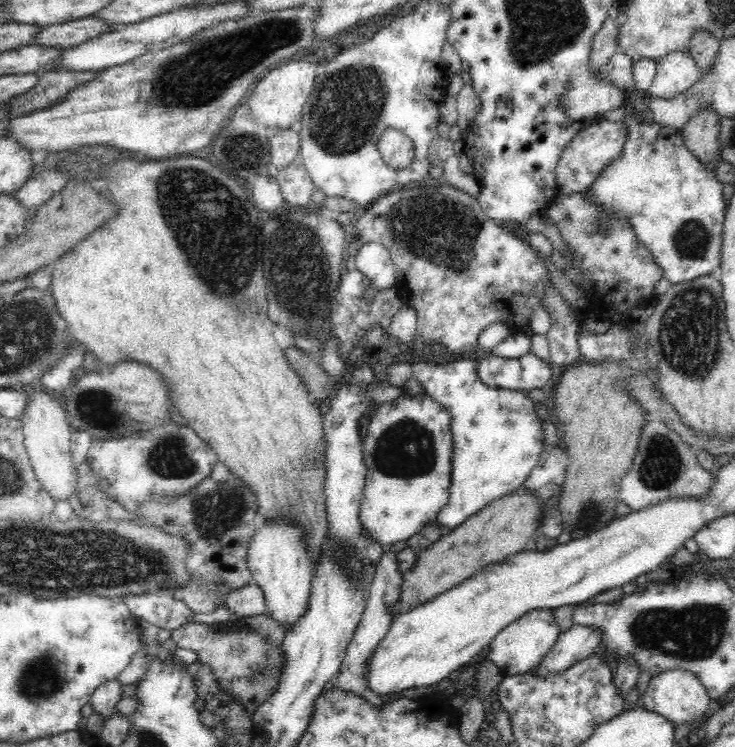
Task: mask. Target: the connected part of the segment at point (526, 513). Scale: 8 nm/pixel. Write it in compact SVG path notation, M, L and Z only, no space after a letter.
M519 488L517 491L502 497L502 500L492 502L482 512L468 518L466 522L455 527L451 533L442 535L434 544L430 544L426 550L416 554L414 566L402 576L402 585L398 590L398 602L394 606L390 606L390 610L388 610L392 621L401 614L406 614L413 608L430 602L439 594L459 586L462 582L466 582L474 574L482 572L484 567L504 562L508 557L528 549L535 540L536 528L540 524L539 519L543 518L543 512L541 512L539 498L526 492L528 492L528 489Z

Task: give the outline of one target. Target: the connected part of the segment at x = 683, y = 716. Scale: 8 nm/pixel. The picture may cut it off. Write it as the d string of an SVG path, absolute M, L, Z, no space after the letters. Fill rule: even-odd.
M682 670L666 671L654 675L642 695L644 707L668 720L672 727L687 725L694 728L708 712L711 698L708 696L702 683L690 672Z

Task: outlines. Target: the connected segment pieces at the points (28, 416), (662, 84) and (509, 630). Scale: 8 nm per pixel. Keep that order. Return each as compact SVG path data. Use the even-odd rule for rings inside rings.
M34 392L29 396L21 418L23 433L26 436L25 446L34 475L55 504L60 500L69 503L69 498L78 488L78 467L72 461L72 449L70 449L73 429L62 407L62 404L48 392Z
M678 51L667 54L665 57L659 58L657 62L657 74L652 82L651 87L647 90L652 97L662 100L674 100L676 96L684 94L695 82L702 77L694 59L688 53L678 53Z
M537 608L522 614L514 622L510 622L506 628L502 628L490 641L488 660L500 670L503 677L511 677L518 673L528 673L538 662L542 660L544 654L554 646L558 635L558 625L553 615L552 608Z

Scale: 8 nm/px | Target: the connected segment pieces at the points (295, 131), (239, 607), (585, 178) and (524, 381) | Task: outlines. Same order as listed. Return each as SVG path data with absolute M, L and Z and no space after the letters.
M299 128L274 130L269 137L271 164L277 170L289 167L300 158L301 138Z
M255 583L230 593L222 605L230 608L239 618L266 613L264 593L262 588Z
M600 118L596 122L590 122L580 129L578 134L568 142L556 160L556 186L558 193L571 195L574 193L584 193L590 184L598 178L600 170L606 166L610 160L618 156L622 150L622 144L626 142L626 129L624 123L609 122Z
M533 352L522 358L507 359L489 356L477 364L478 376L486 386L506 390L543 389L552 380L553 364Z

